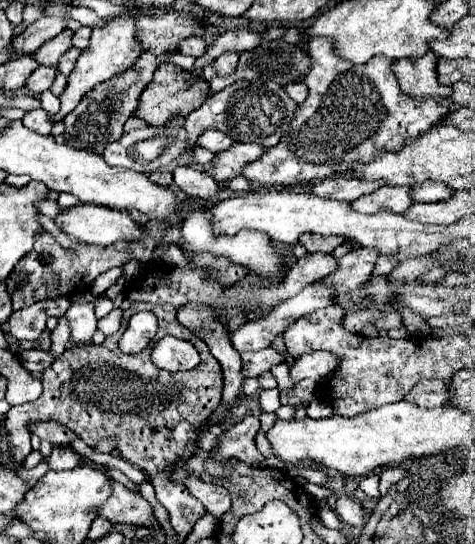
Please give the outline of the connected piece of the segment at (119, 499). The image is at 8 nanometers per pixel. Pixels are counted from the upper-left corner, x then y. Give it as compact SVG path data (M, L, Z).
M111 480L111 496L105 500L103 506L95 508L95 514L107 518L109 522L127 522L127 524L143 524L143 526L159 526L153 516L151 504L123 484Z

